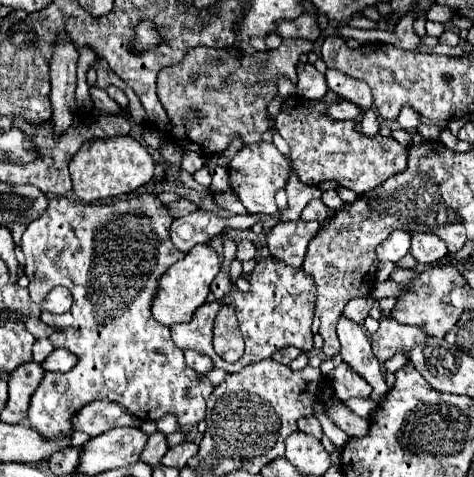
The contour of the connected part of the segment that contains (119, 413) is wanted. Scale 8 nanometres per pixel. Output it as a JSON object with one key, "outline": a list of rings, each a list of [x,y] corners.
{"outline":[[[92,402],[76,412],[72,418],[74,430],[82,430],[90,436],[98,436],[102,432],[108,432],[118,426],[134,426],[138,428],[142,422],[132,418],[128,410],[122,406],[116,406],[114,402]]]}

